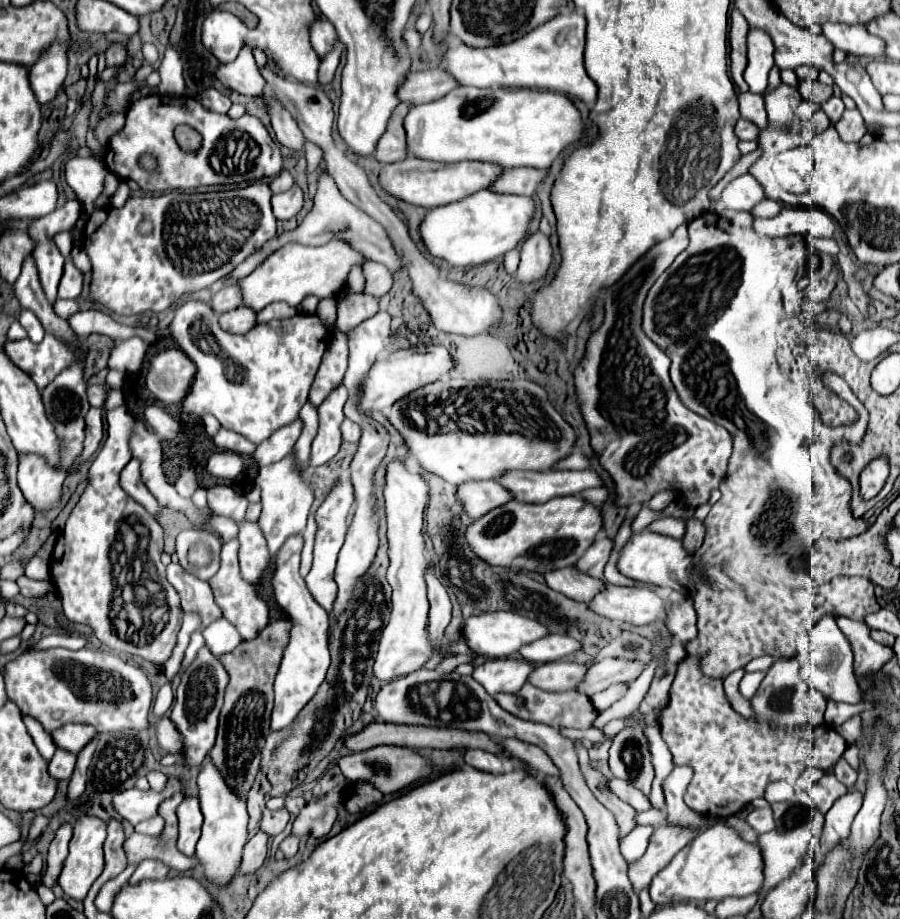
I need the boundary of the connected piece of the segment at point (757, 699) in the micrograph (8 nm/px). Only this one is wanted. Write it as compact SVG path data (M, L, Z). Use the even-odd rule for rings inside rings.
M795 658L791 660L777 660L769 670L765 680L761 682L757 694L751 698L751 708L753 708L753 720L757 724L767 724L771 730L779 732L791 732L795 728L815 728L825 724L823 714L825 714L825 704L827 700L815 686L809 686L801 676L799 676L799 662Z

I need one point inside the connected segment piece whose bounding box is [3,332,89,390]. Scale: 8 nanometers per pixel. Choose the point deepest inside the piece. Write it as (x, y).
(45, 361)

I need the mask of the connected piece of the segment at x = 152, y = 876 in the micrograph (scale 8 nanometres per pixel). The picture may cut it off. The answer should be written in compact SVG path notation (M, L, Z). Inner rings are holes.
M143 862L143 866L137 866L133 876L129 878L131 886L137 886L143 880L161 880L169 874L167 866L159 866L159 862Z

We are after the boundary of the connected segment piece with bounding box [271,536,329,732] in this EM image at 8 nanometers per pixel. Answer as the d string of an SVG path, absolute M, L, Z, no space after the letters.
M295 536L289 538L279 554L275 556L275 570L271 574L271 582L275 588L275 598L279 606L289 614L293 620L291 640L283 652L283 660L275 678L275 708L271 714L271 730L283 730L291 726L299 710L313 698L313 694L319 690L327 668L329 668L329 648L327 648L327 628L329 628L329 616L323 606L315 602L311 596L305 578L299 574L299 562L301 562L301 546L303 538Z

